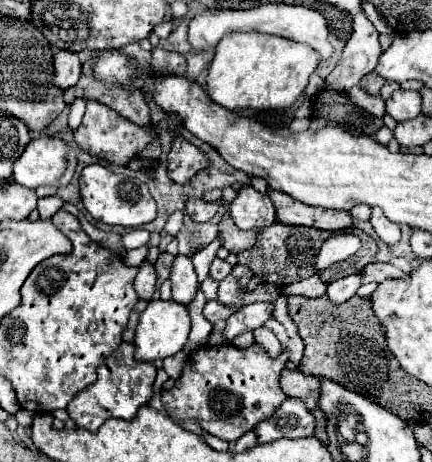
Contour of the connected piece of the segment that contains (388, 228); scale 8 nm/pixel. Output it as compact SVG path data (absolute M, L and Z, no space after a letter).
M372 207L370 223L372 223L376 235L378 235L384 243L398 243L398 241L400 241L400 227L394 225L392 221L388 221L388 217L384 215L384 211L382 211L380 207Z

